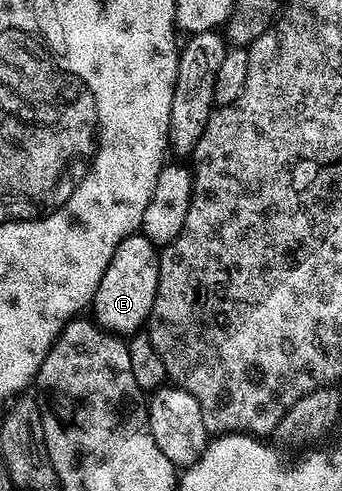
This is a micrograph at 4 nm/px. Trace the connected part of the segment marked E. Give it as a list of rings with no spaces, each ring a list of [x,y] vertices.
[[[136,233],[130,235],[129,237],[125,237],[125,241],[121,241],[121,245],[117,245],[115,247],[115,252],[113,253],[113,257],[109,261],[109,265],[105,269],[105,273],[101,277],[101,283],[97,285],[97,293],[95,294],[93,300],[93,318],[99,326],[106,328],[107,331],[112,333],[124,333],[123,331],[127,331],[126,333],[135,333],[140,330],[146,324],[147,318],[149,317],[149,313],[153,309],[153,297],[157,297],[157,281],[159,280],[159,251],[155,244],[153,244],[150,240],[146,238],[142,233]]]

